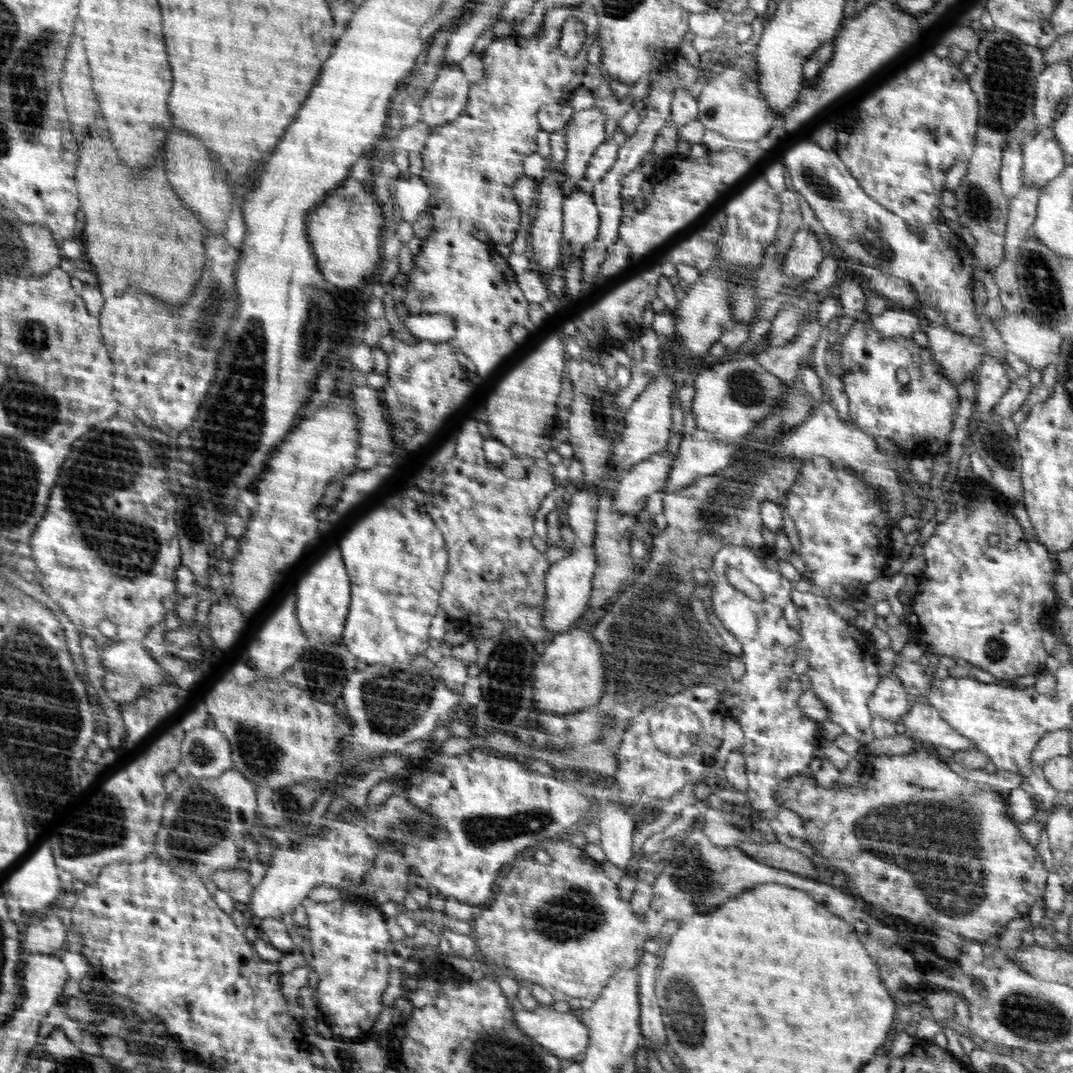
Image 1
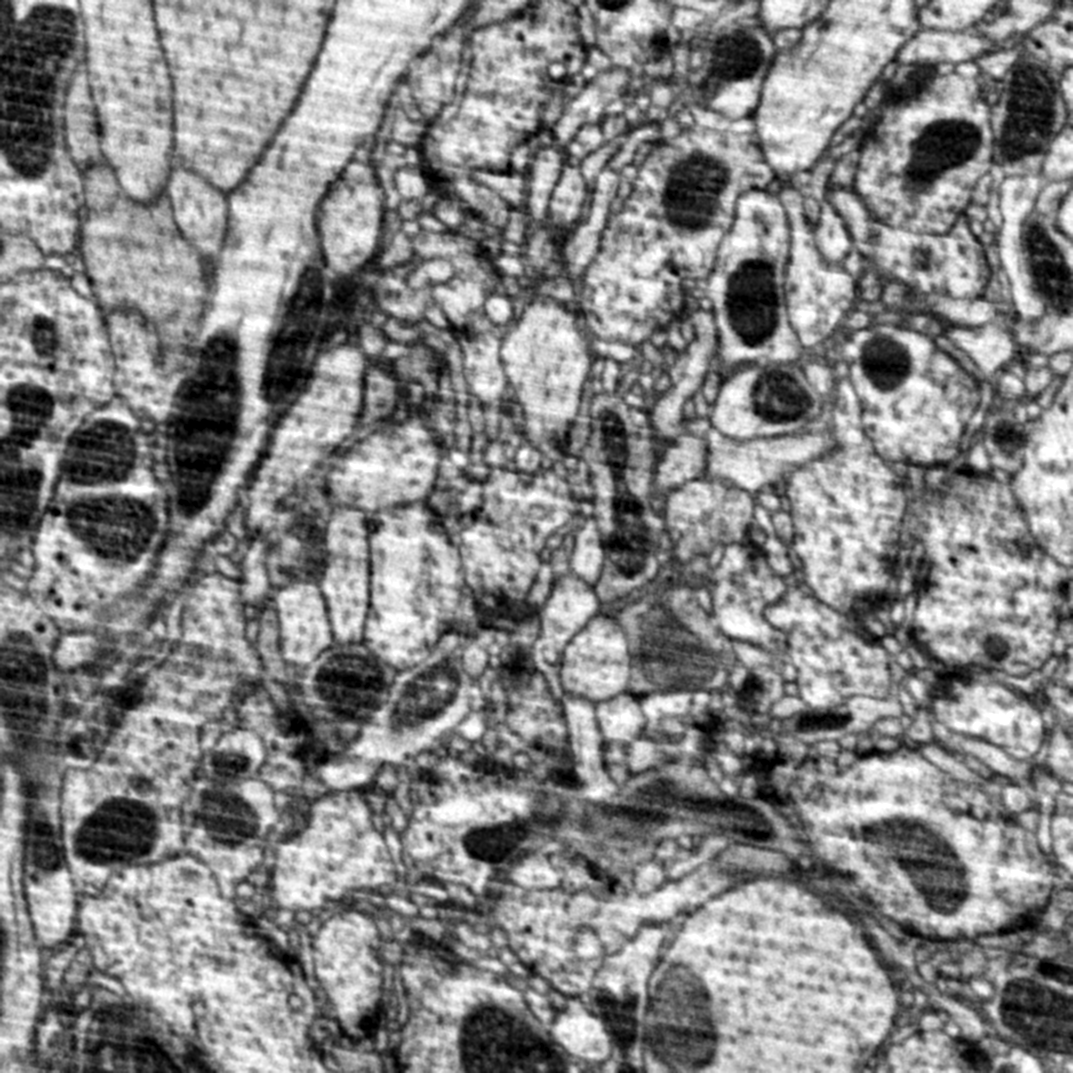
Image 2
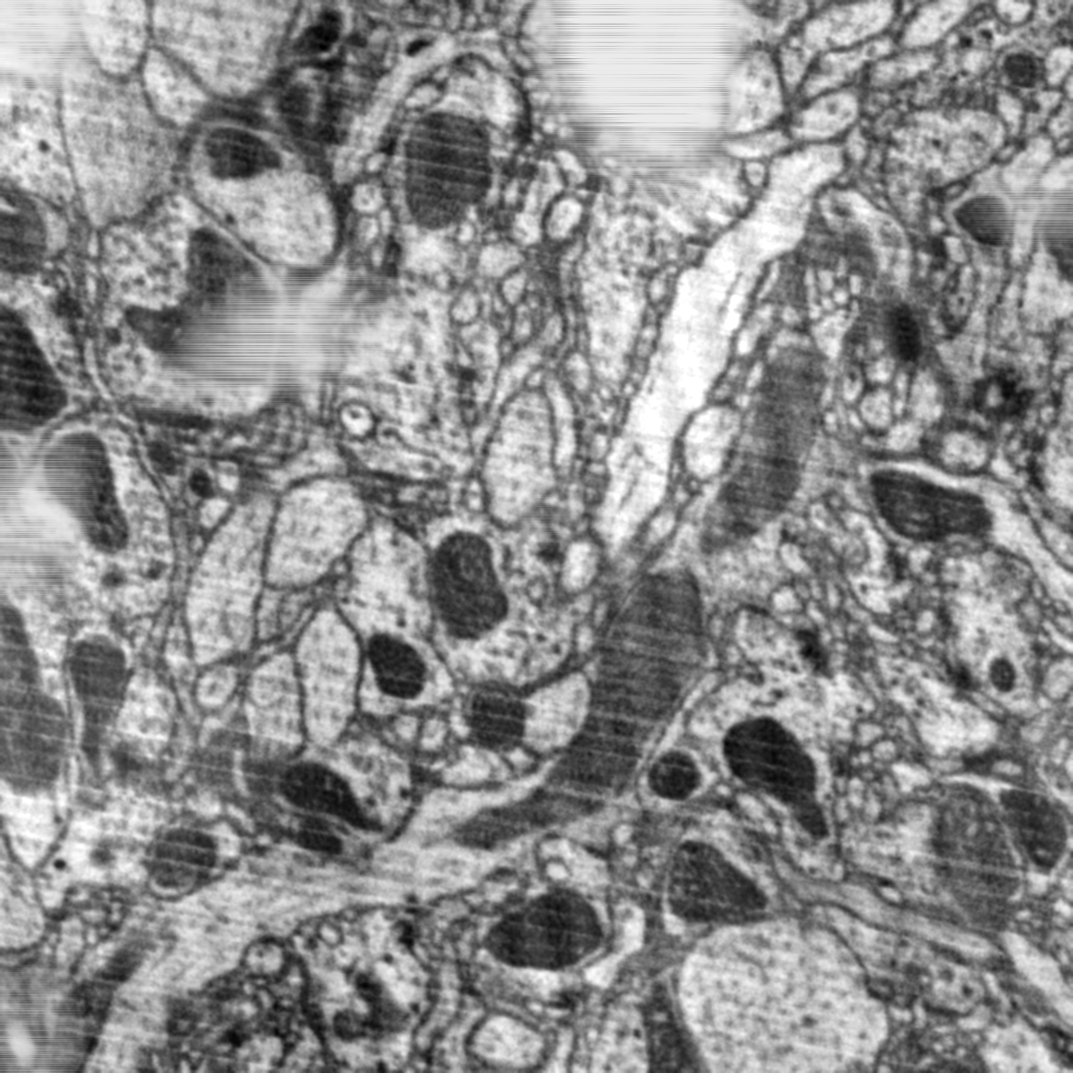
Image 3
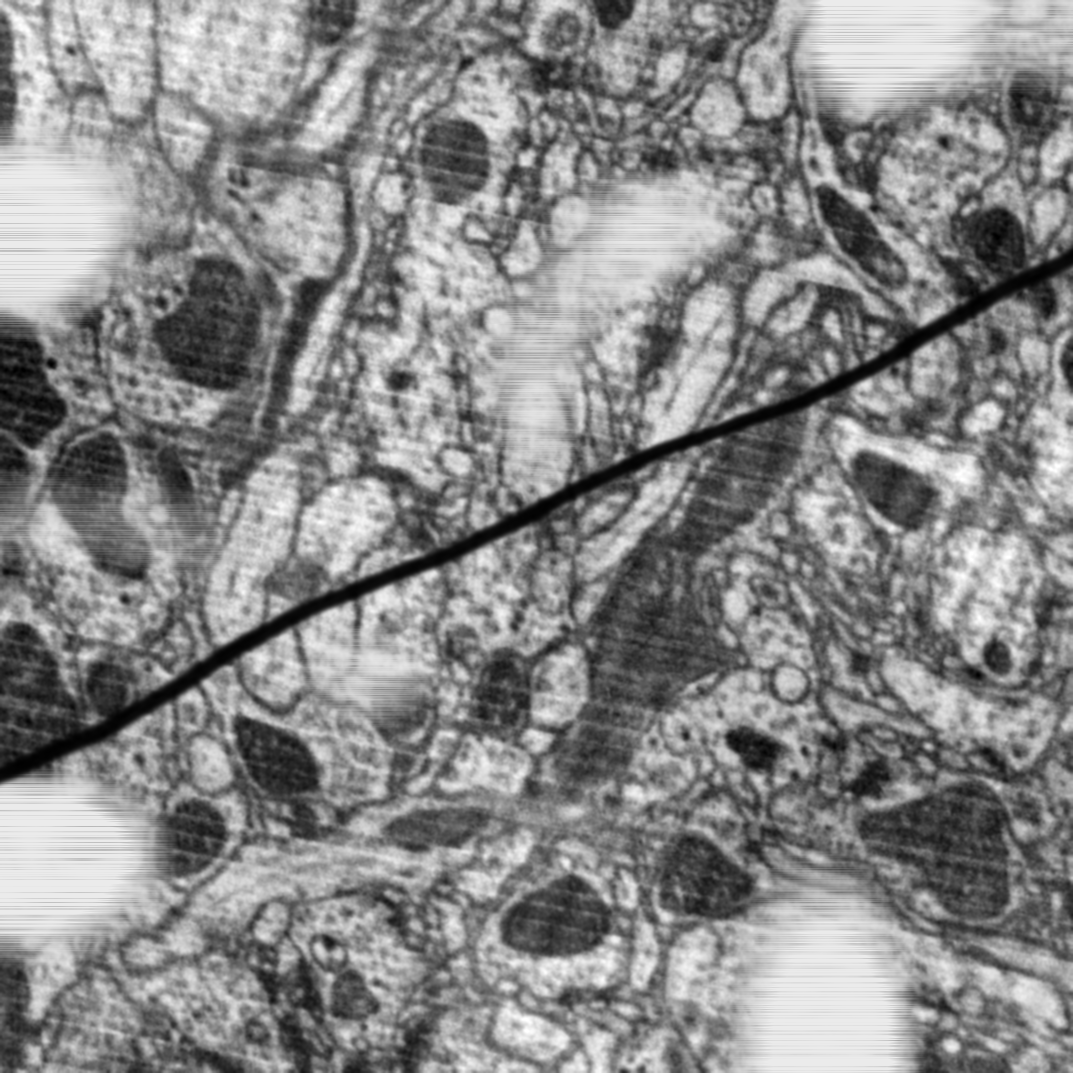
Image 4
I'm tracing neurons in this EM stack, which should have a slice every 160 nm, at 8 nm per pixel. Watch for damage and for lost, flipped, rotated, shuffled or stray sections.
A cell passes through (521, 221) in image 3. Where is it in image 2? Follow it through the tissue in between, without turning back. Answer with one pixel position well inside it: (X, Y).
(609, 86)

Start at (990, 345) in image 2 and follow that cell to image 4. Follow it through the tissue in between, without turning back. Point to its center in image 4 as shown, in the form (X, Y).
(936, 359)

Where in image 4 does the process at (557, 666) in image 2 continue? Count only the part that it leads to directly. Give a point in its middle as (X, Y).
(599, 554)

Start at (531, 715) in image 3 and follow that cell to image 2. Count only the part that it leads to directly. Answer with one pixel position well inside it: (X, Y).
(597, 665)

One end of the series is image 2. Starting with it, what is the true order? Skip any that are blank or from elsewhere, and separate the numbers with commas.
2, 1, 4, 3

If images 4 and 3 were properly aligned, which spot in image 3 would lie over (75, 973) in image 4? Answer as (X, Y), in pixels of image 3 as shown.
(79, 982)

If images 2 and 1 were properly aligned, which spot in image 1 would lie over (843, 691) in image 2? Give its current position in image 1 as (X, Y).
(839, 687)

